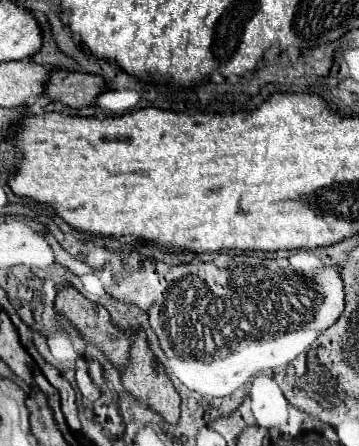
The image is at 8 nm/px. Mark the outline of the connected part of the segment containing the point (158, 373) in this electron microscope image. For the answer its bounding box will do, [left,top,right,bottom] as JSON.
[122,333,180,425]

